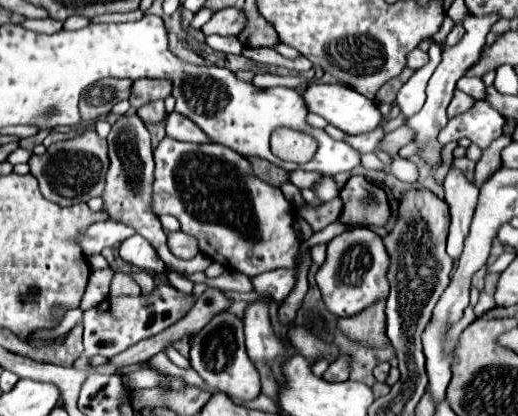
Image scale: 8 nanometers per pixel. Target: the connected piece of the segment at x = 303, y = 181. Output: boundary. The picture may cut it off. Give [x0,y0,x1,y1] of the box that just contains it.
[290,170,324,190]

